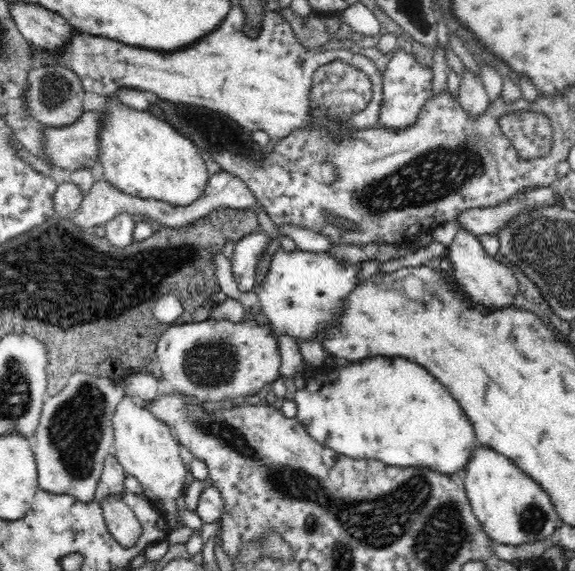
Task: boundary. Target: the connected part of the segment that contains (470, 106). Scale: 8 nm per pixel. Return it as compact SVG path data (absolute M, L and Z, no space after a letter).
M467 72L463 75L458 100L460 101L461 109L473 121L478 119L490 104L483 83L479 81L479 76L475 76L473 72Z

